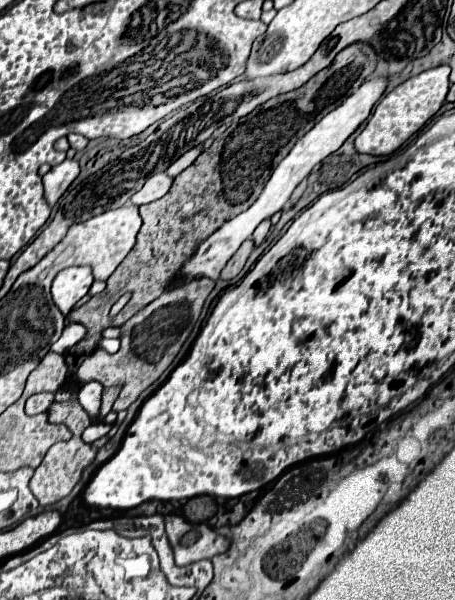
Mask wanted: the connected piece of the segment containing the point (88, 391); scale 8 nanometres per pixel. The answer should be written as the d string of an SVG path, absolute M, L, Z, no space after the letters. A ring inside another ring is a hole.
M92 381L81 386L79 390L79 404L85 408L85 412L89 414L91 422L93 424L99 424L99 422L107 422L107 424L113 424L117 414L109 412L105 418L99 418L99 408L101 408L101 394L103 394L103 386L97 382Z

